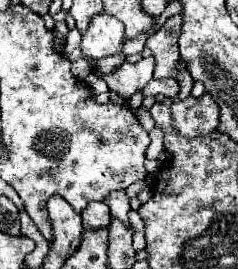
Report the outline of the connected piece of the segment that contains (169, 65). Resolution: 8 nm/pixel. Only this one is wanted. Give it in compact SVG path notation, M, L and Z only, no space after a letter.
M170 16L164 26L146 40L146 46L152 50L152 56L156 58L156 72L154 78L176 78L180 84L180 94L178 98L184 100L192 92L192 76L188 70L182 70L180 62L180 50L178 50L178 38L180 38L180 28L182 28L182 16Z

